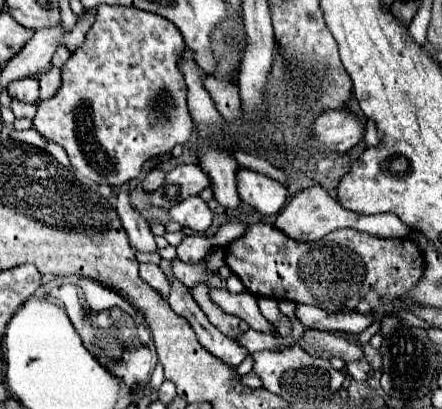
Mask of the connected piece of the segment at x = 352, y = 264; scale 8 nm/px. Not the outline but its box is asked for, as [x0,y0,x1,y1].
[225,222,425,312]

